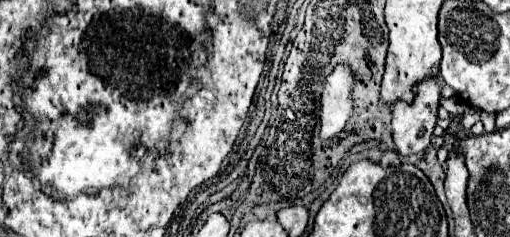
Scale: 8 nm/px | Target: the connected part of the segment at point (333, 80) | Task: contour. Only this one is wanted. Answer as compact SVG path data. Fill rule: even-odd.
M337 65L325 79L319 97L319 121L321 139L337 137L353 115L353 87L357 83L349 65Z

